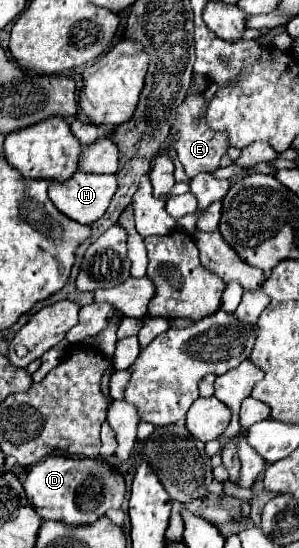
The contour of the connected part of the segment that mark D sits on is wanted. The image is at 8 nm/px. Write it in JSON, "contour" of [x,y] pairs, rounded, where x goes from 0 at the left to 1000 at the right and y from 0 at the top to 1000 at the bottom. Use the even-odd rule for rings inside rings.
{"contour":[[[161,832],[127,843],[80,876],[94,912],[140,949],[187,949],[234,960],[308,956],[368,927],[401,927],[421,901],[408,869],[341,839]]]}

